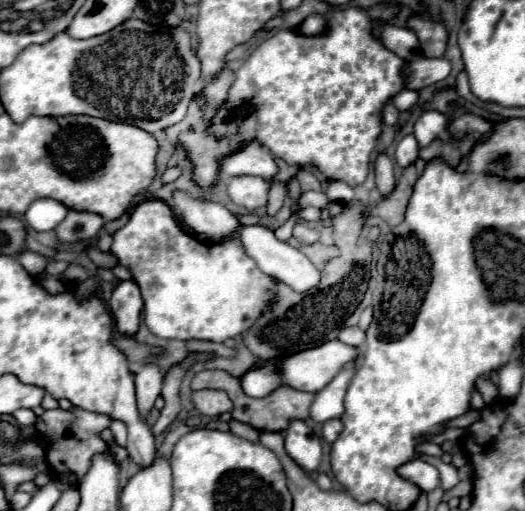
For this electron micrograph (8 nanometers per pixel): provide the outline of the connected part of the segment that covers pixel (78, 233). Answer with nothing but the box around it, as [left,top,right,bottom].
[55,210,105,244]

